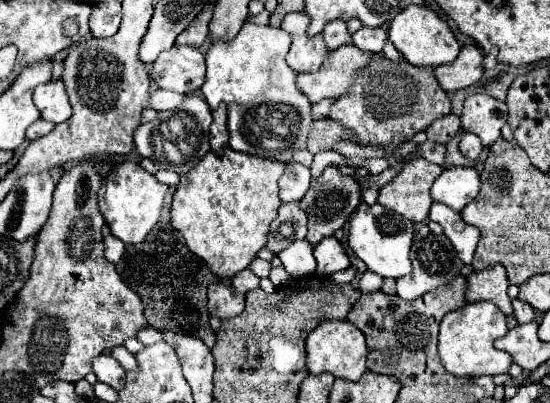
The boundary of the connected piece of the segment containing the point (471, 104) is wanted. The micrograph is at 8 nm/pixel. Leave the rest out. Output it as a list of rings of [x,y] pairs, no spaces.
[[[474,94],[464,102],[462,128],[480,136],[484,146],[494,144],[502,134],[502,126],[506,124],[508,106],[488,94]]]

